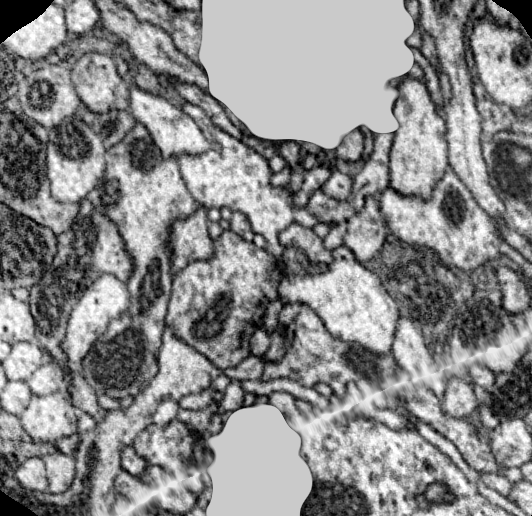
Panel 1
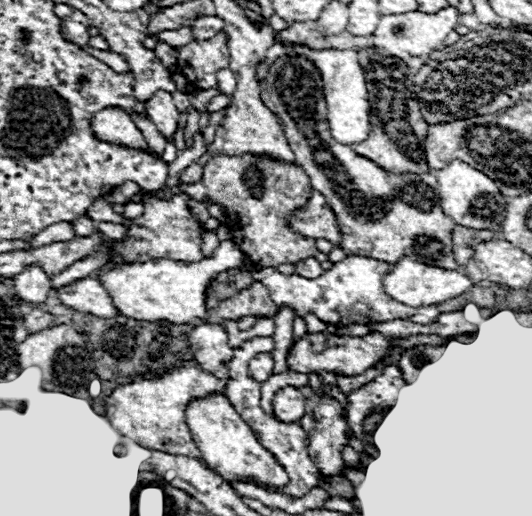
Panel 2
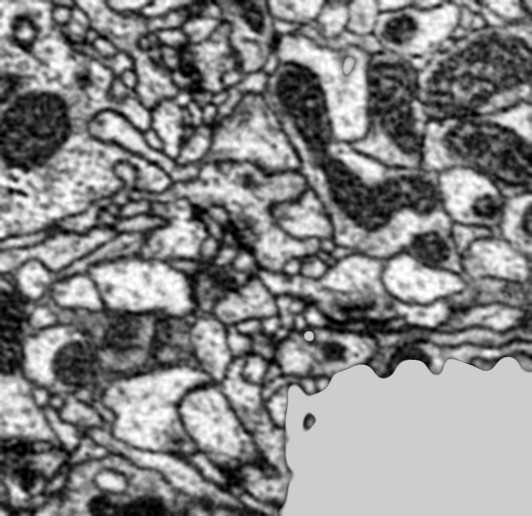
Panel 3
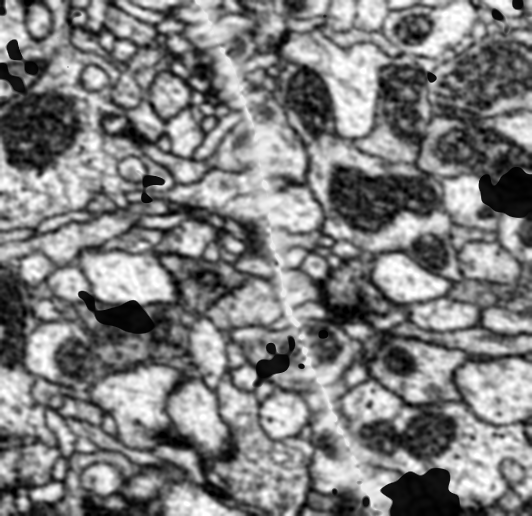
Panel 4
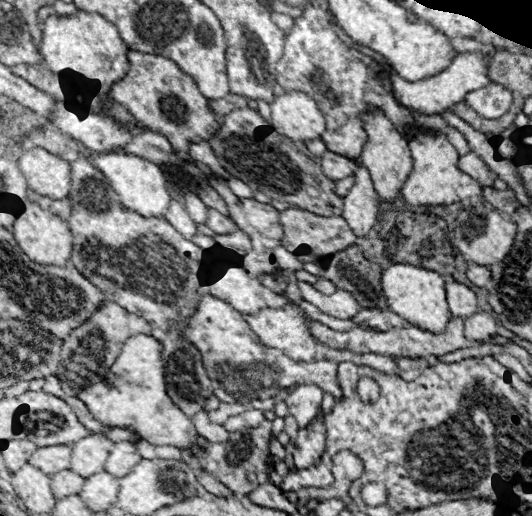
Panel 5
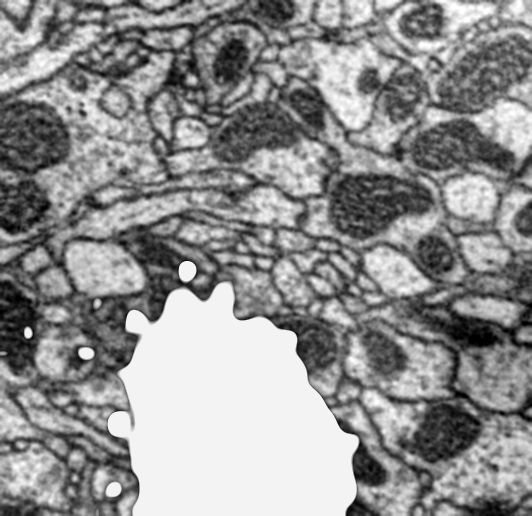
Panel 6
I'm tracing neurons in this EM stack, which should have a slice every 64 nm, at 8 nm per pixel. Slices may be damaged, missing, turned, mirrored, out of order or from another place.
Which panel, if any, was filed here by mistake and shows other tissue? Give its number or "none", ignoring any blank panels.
none

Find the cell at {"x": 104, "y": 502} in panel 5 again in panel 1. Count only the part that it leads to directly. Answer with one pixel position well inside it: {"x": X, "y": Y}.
{"x": 13, "y": 399}

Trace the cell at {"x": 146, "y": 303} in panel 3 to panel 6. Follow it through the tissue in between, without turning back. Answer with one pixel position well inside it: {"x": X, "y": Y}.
{"x": 101, "y": 269}

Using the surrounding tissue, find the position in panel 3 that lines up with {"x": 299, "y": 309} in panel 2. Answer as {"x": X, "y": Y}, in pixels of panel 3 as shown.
{"x": 299, "y": 309}

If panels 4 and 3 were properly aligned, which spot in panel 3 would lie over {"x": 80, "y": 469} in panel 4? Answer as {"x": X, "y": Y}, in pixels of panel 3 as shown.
{"x": 88, "y": 472}

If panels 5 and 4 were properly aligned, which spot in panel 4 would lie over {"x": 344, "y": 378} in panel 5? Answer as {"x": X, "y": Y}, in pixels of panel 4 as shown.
{"x": 161, "y": 172}

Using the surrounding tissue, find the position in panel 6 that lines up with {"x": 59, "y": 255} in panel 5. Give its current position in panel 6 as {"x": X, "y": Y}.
{"x": 452, "y": 185}

